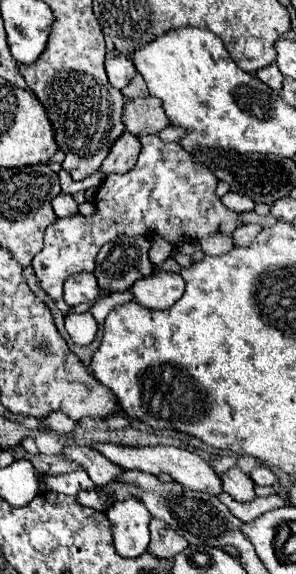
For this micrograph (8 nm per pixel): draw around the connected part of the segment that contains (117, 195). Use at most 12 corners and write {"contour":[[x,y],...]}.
{"contour":[[156,134],[108,174],[94,216],[58,218],[32,260],[54,300],[102,244],[180,246],[242,224],[216,176]]}

